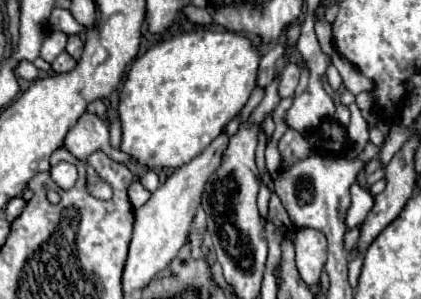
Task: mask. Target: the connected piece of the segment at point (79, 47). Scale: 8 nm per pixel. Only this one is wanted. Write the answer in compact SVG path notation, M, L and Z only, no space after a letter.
M69 36L69 42L67 42L67 52L79 60L81 54L83 54L83 40L79 36Z

